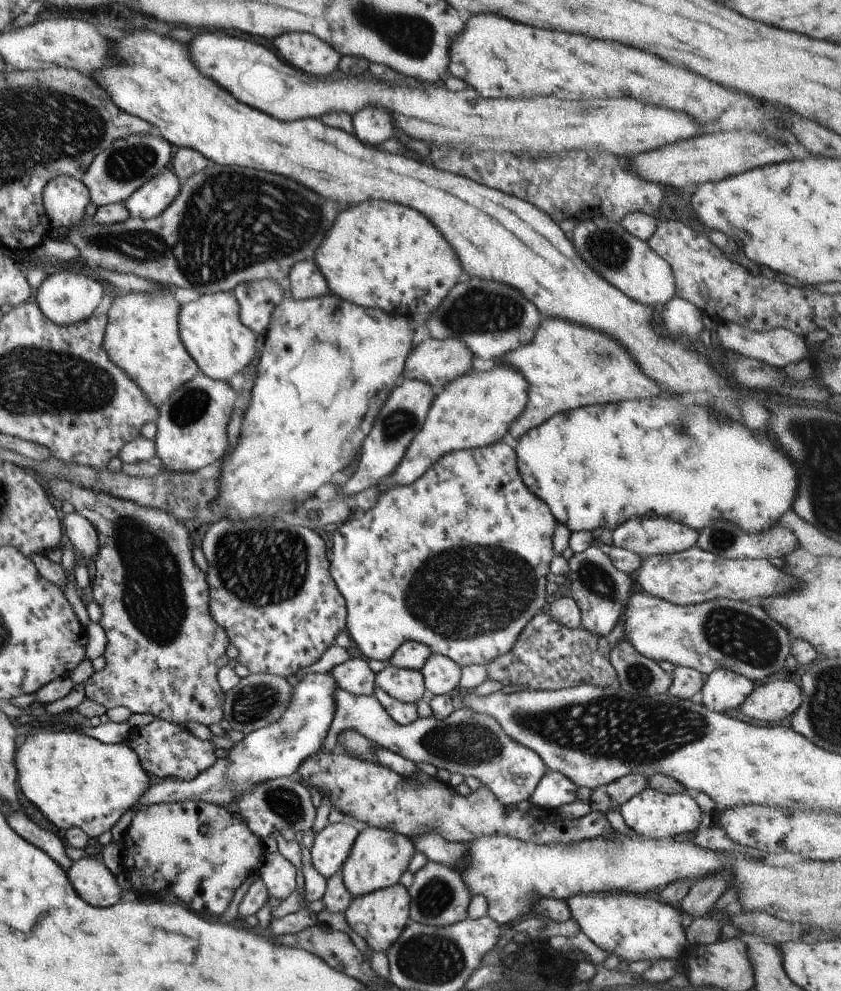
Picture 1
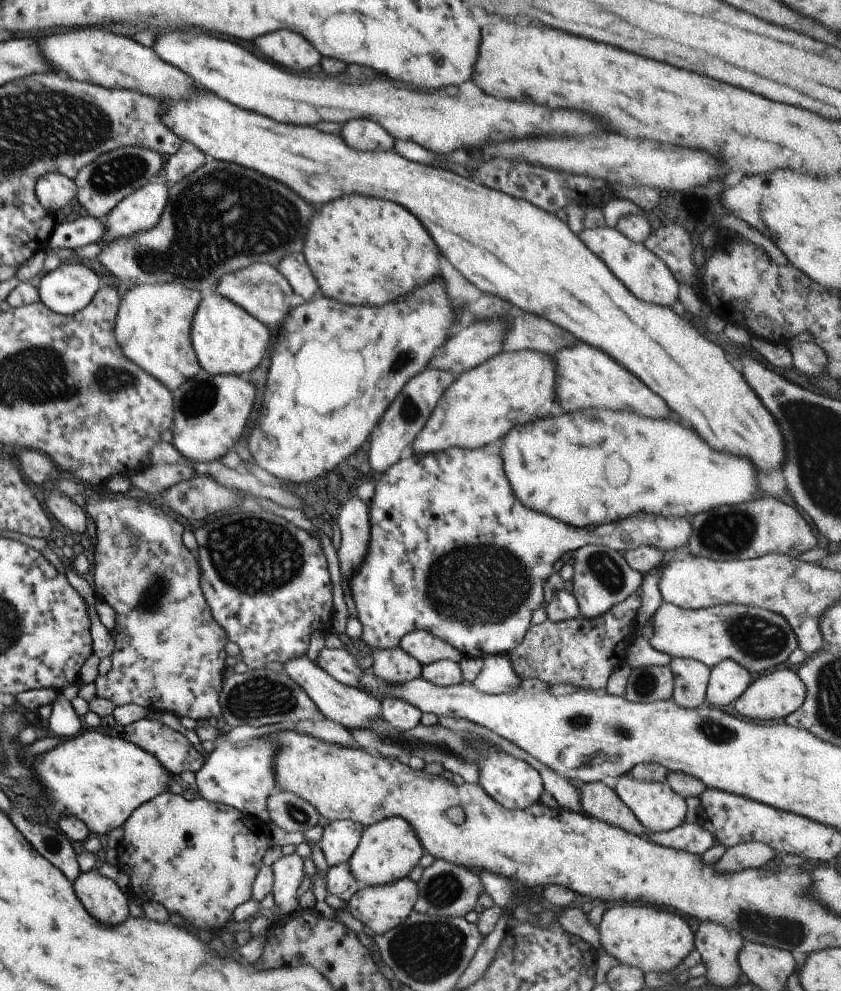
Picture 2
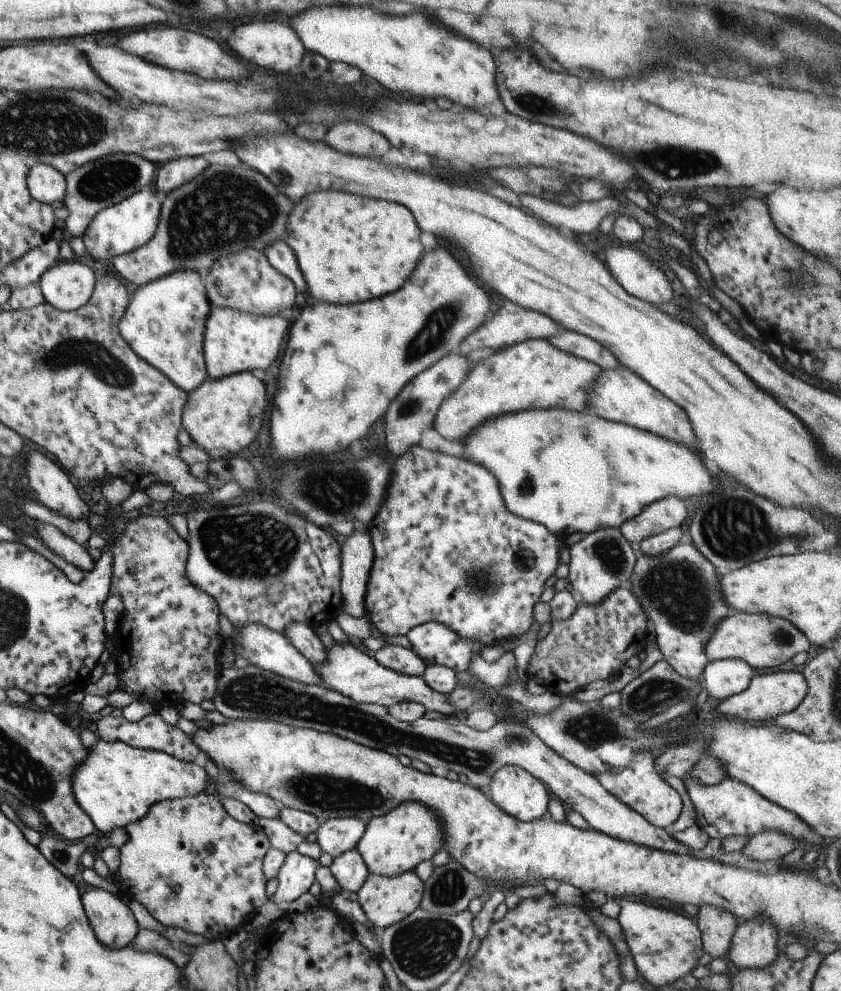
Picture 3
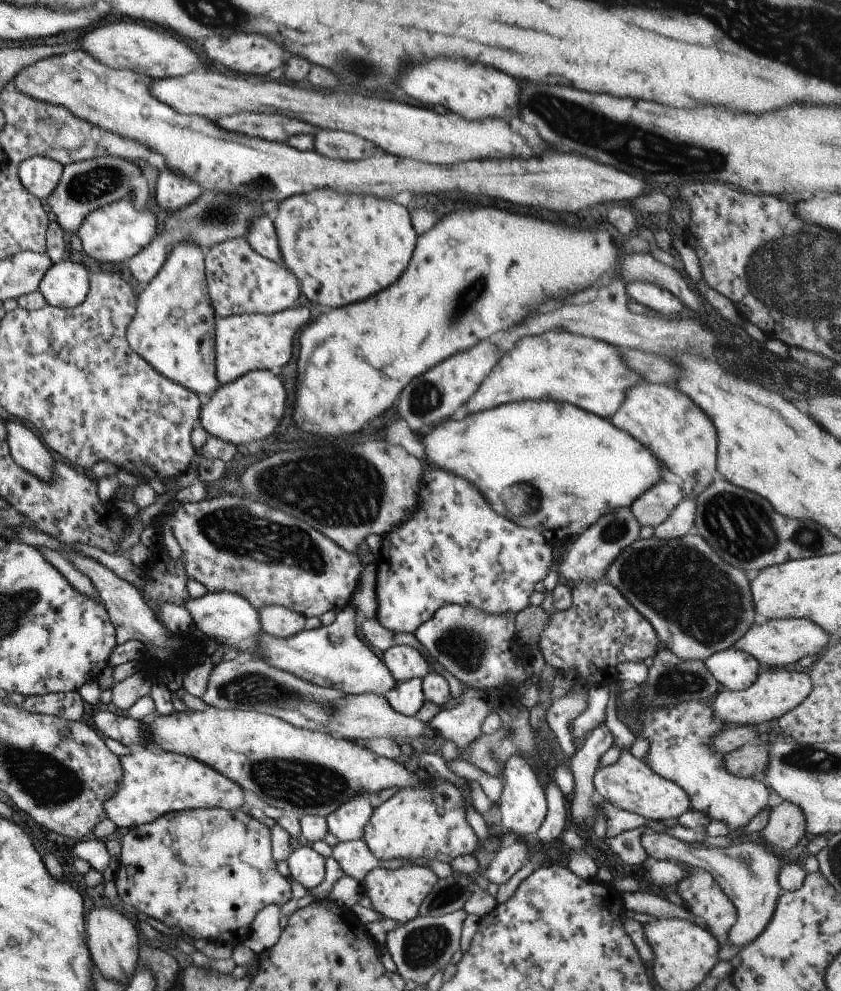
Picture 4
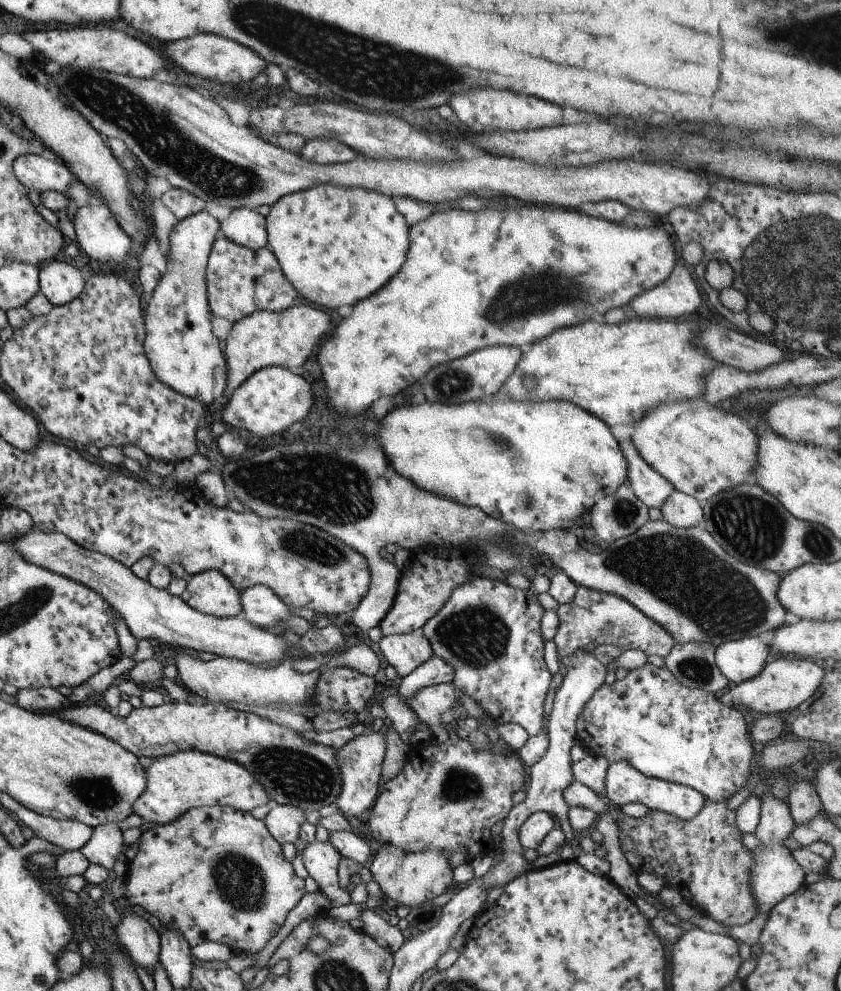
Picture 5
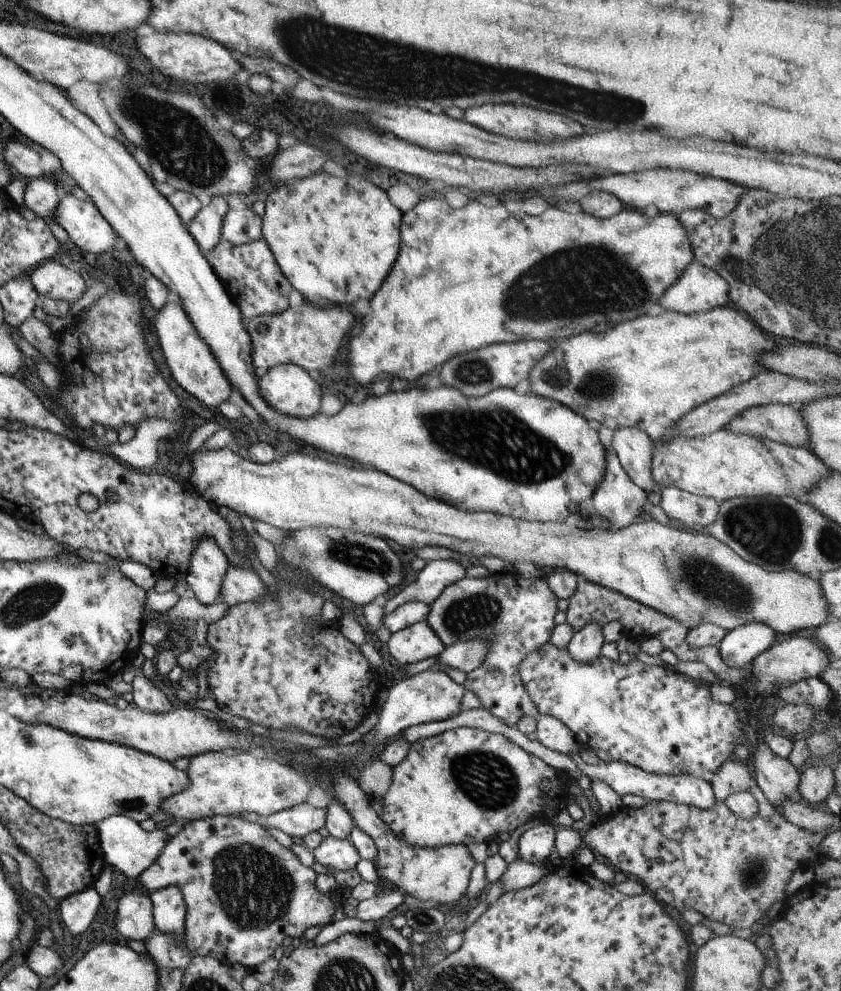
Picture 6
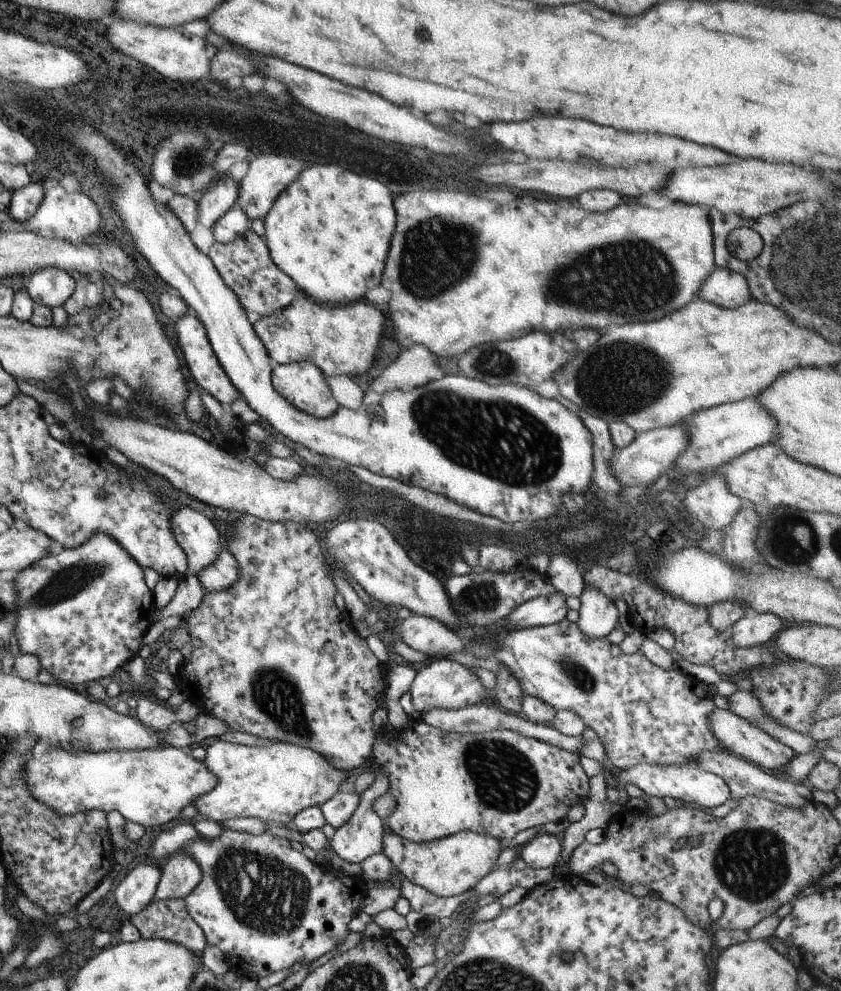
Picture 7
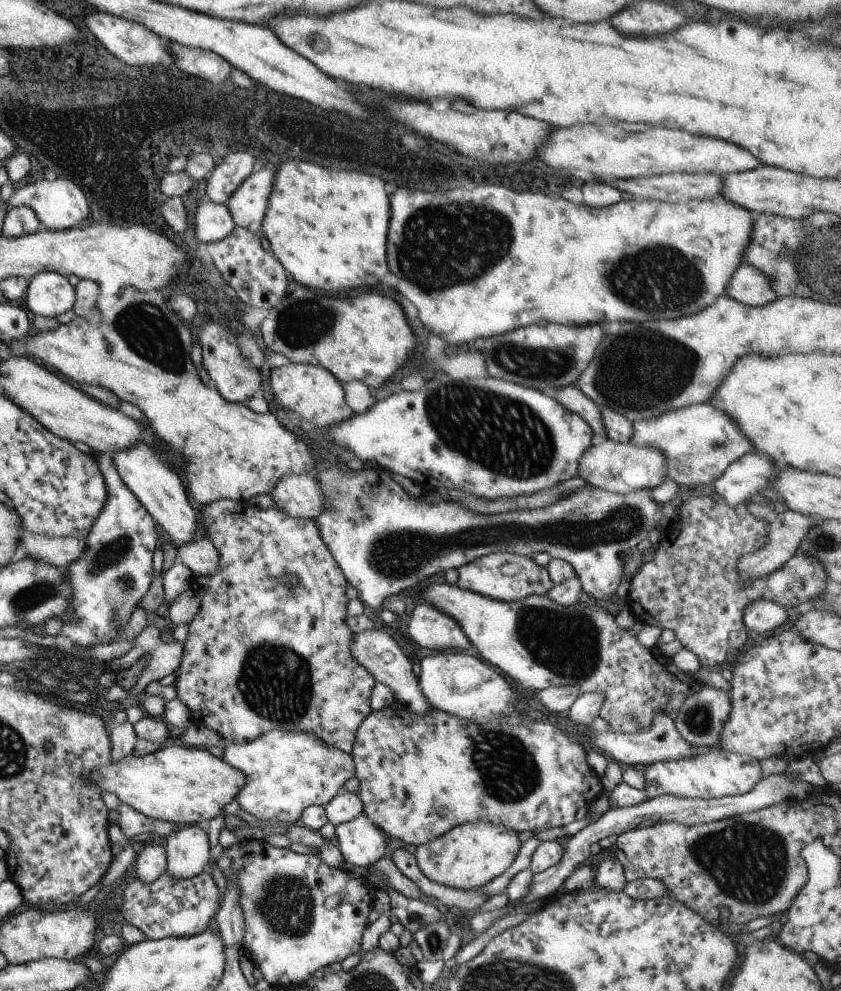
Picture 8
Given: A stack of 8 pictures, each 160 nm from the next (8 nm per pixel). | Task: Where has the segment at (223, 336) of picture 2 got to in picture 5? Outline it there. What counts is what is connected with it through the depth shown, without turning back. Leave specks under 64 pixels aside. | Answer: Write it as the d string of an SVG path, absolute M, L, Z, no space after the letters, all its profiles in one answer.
M308 303L299 306L292 305L280 312L256 311L233 323L225 337L225 348L222 352L227 376L223 399L229 396L253 372L257 370L281 366L295 371L313 352L313 346L327 332L329 316L319 308L313 308Z

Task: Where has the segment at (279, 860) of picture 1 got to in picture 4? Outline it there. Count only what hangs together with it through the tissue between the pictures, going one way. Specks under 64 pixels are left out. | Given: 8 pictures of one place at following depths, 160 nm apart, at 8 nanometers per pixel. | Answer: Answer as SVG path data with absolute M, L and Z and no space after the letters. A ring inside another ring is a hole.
M301 842L295 844L286 861L290 870L288 878L290 882L297 881L303 888L309 890L323 880L325 859L313 851L310 844ZM277 904L267 905L255 915L249 936L243 942L253 953L262 953L277 942L281 932L278 924L279 907Z

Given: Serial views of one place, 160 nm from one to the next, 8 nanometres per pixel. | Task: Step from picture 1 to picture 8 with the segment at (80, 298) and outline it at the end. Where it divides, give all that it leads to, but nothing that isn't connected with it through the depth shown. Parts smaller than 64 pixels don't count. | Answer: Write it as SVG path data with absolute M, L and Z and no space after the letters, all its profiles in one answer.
M52 271L41 272L33 276L24 294L26 310L37 316L53 318L72 309L74 304L74 288L69 285L67 278Z

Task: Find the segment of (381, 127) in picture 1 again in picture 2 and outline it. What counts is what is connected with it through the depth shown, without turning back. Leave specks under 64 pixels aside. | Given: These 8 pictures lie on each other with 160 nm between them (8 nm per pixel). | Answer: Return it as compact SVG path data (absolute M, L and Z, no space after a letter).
M349 120L341 128L343 142L353 150L391 150L393 138L371 120Z

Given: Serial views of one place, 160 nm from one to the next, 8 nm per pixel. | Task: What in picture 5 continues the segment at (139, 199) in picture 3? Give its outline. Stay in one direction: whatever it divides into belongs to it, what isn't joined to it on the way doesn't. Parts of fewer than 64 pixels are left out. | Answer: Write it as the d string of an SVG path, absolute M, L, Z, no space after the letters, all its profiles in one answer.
M107 204L81 206L73 214L78 249L99 262L122 262L129 257L132 239L117 224Z

